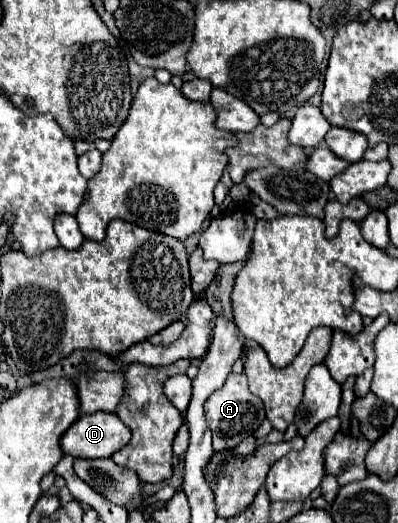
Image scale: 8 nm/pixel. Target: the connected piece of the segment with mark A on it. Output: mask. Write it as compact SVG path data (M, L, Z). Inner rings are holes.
M231 372L227 382L213 392L213 396L205 404L205 414L207 414L207 424L213 432L213 450L223 452L229 448L235 448L245 436L251 436L259 424L265 420L265 410L261 398L249 392L247 386L247 376L245 374L235 374Z

